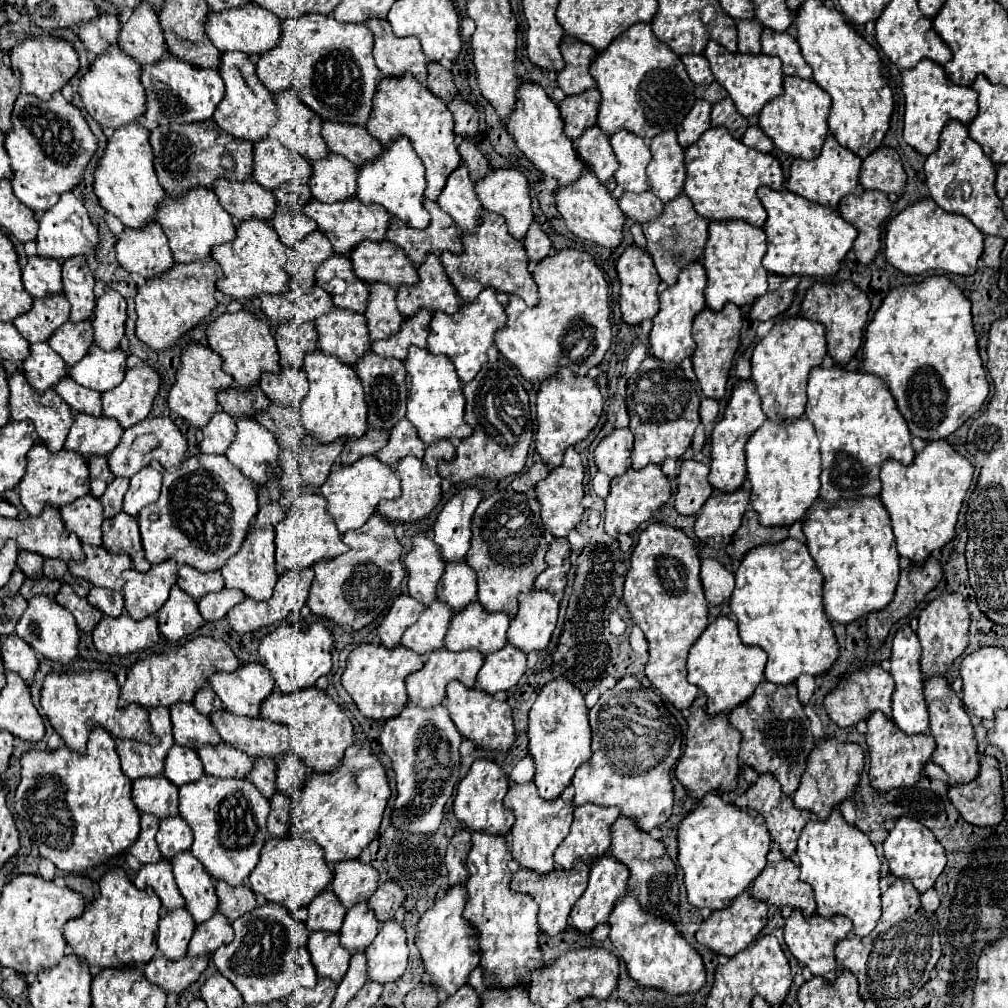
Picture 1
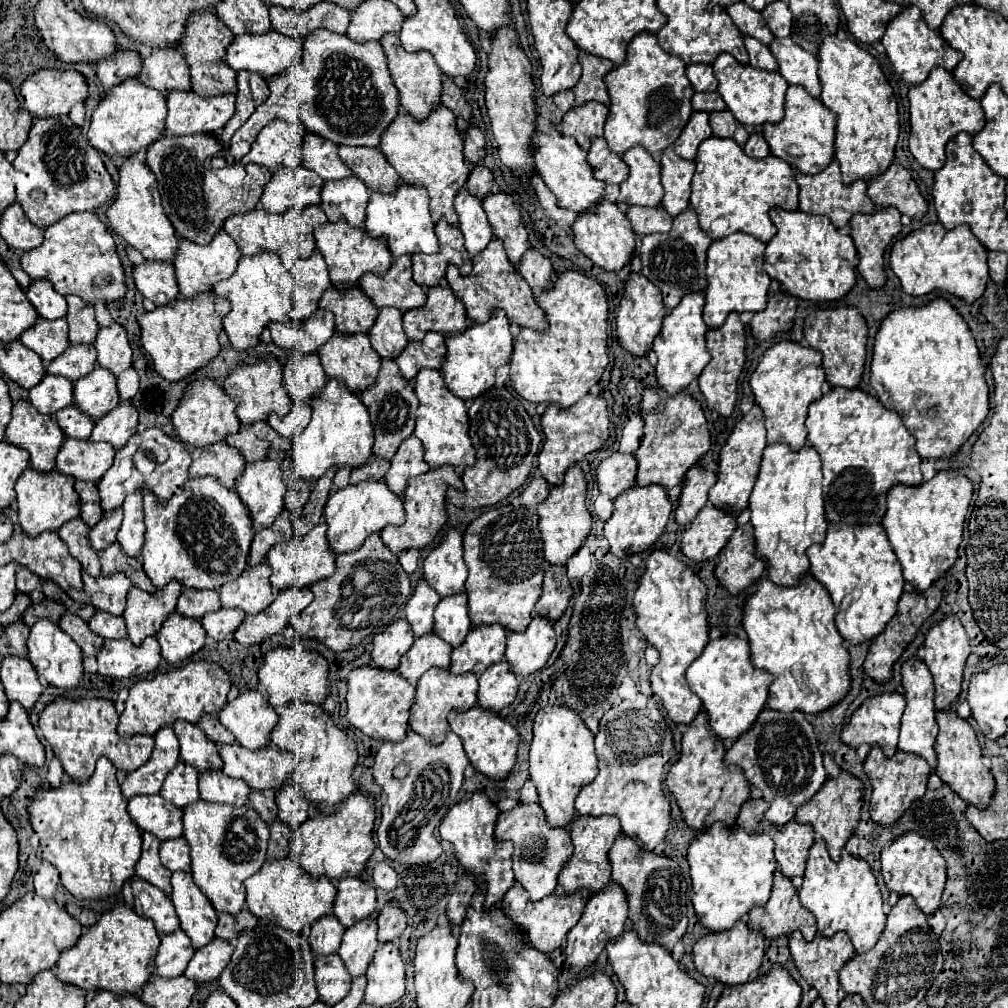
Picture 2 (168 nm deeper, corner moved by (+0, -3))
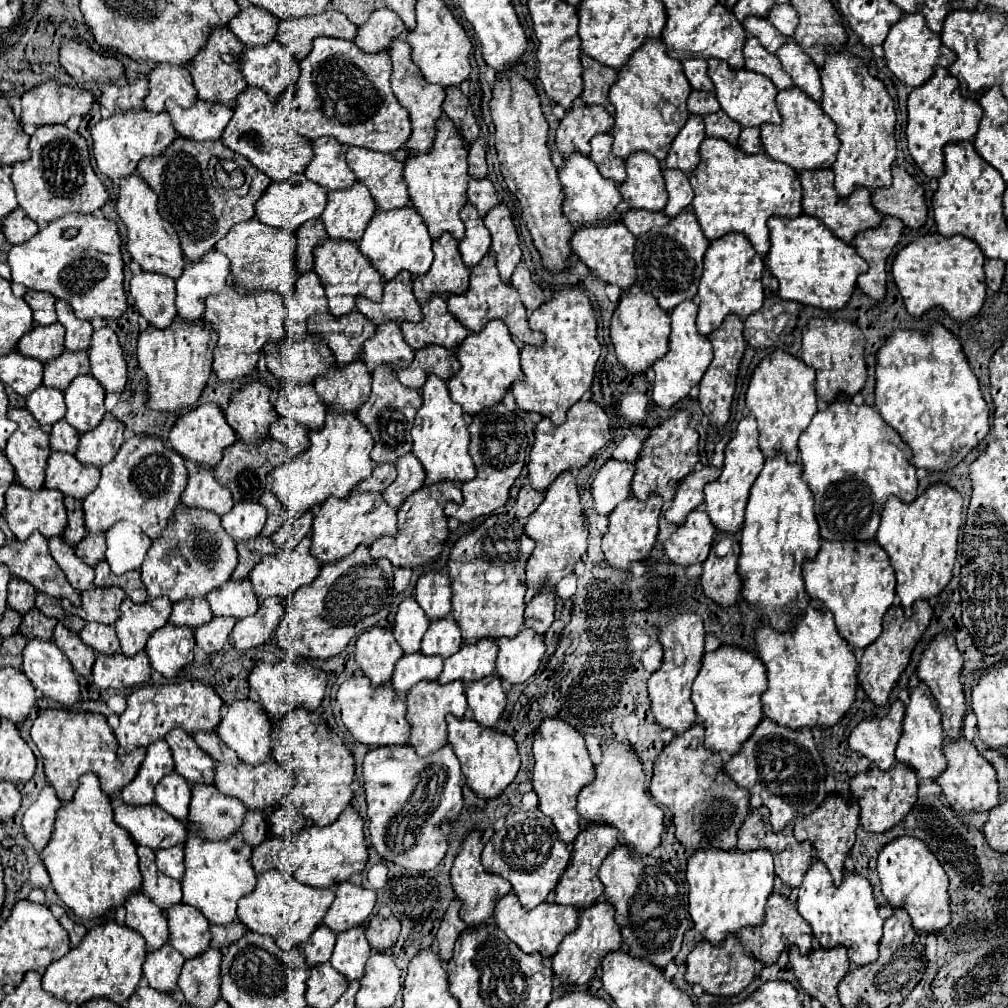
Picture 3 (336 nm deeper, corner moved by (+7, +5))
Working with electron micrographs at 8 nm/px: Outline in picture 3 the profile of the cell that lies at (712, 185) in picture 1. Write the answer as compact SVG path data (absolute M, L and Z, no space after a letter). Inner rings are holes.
M705 138L699 154L701 162L689 172L689 182L695 192L691 210L705 236L717 240L729 232L741 232L751 240L753 248L765 256L769 250L769 216L795 218L801 214L801 184L797 170L783 162L775 162L765 152L745 154L741 148L715 138Z

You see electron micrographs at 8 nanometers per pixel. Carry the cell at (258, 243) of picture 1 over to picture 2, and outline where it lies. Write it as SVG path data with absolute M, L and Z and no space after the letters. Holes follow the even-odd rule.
M264 252L258 256L242 256L238 262L238 272L230 280L214 286L214 294L226 298L232 306L230 314L224 318L224 332L234 350L246 352L260 342L262 330L272 322L290 324L290 306L292 306L292 292L294 292L294 278L288 268L282 264L280 256L272 252Z

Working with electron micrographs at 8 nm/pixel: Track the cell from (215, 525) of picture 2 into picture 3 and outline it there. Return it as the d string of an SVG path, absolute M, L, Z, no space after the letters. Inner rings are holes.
M183 502L177 504L173 518L167 522L167 528L151 540L151 548L141 566L141 580L149 592L149 598L169 596L173 602L193 596L207 596L213 588L221 586L231 578L231 572L237 564L237 544L223 532L219 524L221 516L215 512L203 512L203 508L183 508Z

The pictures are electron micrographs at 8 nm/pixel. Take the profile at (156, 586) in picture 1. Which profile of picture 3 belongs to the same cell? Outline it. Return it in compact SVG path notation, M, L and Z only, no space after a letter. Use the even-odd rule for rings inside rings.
M165 596L147 600L143 604L135 604L133 600L125 598L121 604L121 618L115 622L121 652L125 656L133 656L143 650L151 632L167 624L171 606L173 602Z

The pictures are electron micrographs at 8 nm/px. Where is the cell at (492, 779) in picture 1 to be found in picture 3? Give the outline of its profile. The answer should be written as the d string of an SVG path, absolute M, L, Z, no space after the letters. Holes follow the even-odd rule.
M471 830L467 832L467 836L463 838L461 850L453 860L453 868L451 868L451 884L455 890L455 896L463 902L461 908L461 918L465 920L465 924L481 924L487 922L493 916L493 908L495 904L511 890L511 884L507 884L507 880L503 880L501 876L495 876L495 872L485 872L483 864L481 864L481 852L483 852L483 842L481 842L481 832Z

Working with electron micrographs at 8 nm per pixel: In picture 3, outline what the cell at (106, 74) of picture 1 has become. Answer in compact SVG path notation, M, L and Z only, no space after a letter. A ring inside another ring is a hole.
M133 108L127 112L117 112L115 116L103 118L97 124L93 124L91 138L93 138L93 154L99 172L103 172L107 178L117 182L123 176L133 174L137 162L143 156L159 156L177 138L177 132L171 126L167 112L155 114L147 108Z

